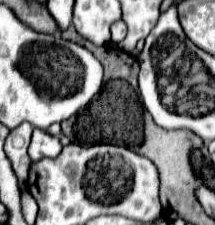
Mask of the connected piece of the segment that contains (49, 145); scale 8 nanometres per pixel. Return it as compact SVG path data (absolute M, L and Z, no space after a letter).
M35 128L31 146L29 146L29 158L31 160L41 160L41 158L55 158L61 152L61 142L57 136L51 136L45 130Z

